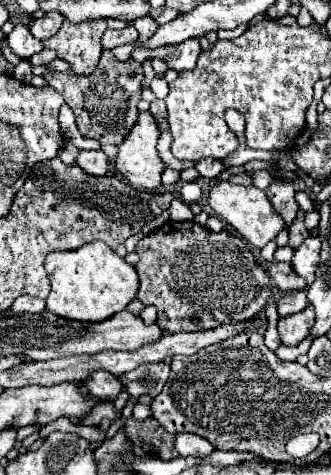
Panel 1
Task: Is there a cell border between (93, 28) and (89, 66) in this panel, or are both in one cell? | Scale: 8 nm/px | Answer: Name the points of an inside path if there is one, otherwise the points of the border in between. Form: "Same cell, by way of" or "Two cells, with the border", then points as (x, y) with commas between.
Same cell, by way of (94, 43)

